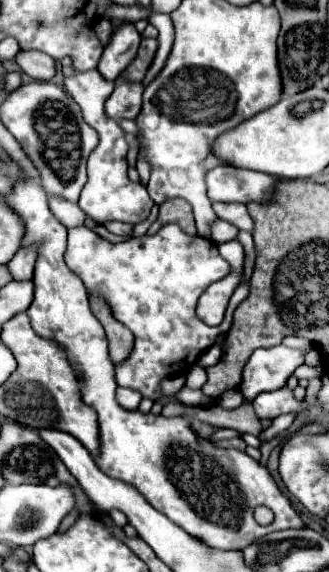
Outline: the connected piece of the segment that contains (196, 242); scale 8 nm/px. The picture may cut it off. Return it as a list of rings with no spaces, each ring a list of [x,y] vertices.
[[[167,225],[155,235],[131,237],[117,245],[101,239],[87,227],[69,229],[69,247],[65,261],[75,271],[85,287],[103,297],[115,315],[135,335],[135,347],[123,369],[117,369],[117,383],[139,391],[147,399],[159,399],[159,381],[167,375],[179,375],[185,371],[171,371],[175,363],[183,367],[195,365],[201,353],[211,347],[219,335],[231,327],[233,311],[245,297],[249,297],[249,281],[241,279],[239,287],[229,299],[225,319],[217,327],[201,323],[195,315],[199,295],[215,281],[231,273],[229,263],[221,259],[217,245],[205,237],[185,235],[177,225]]]

